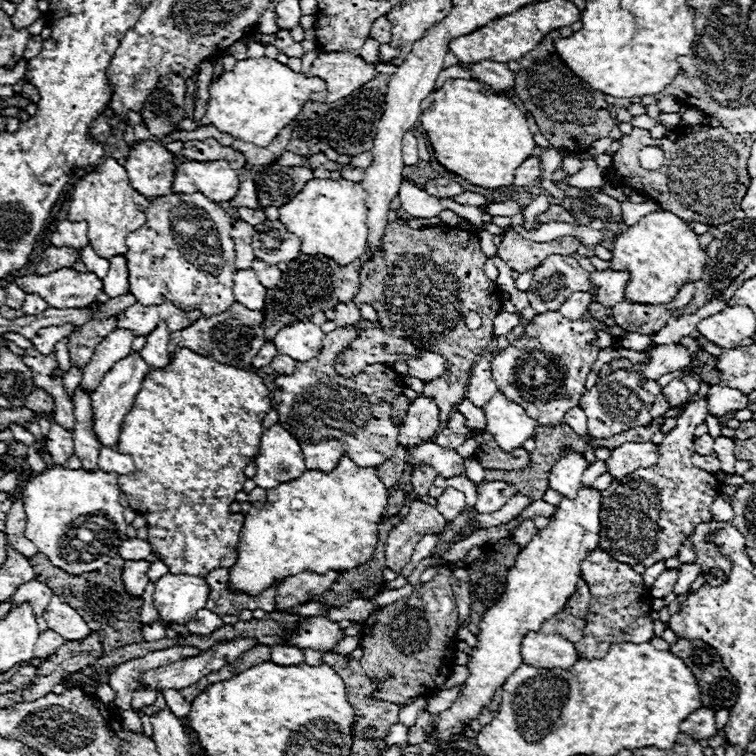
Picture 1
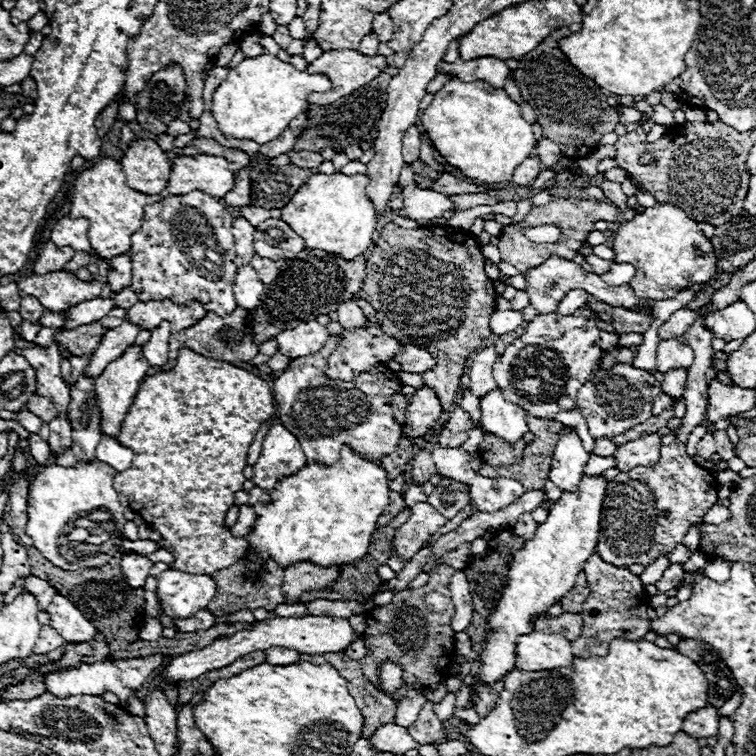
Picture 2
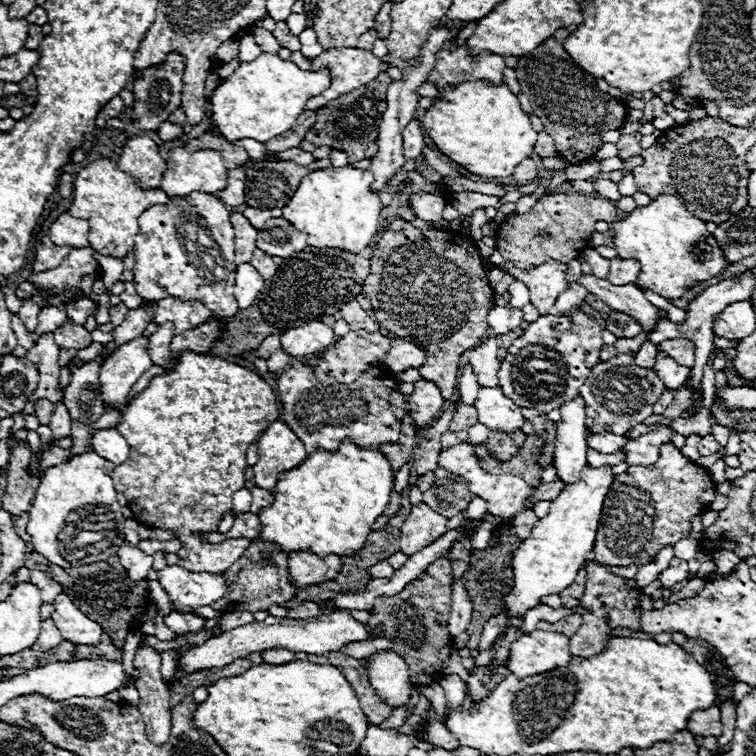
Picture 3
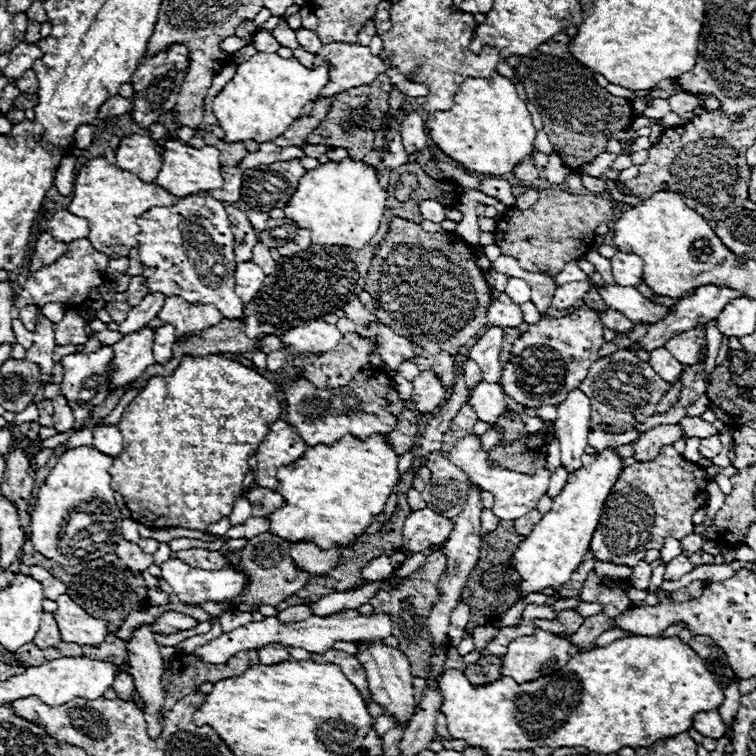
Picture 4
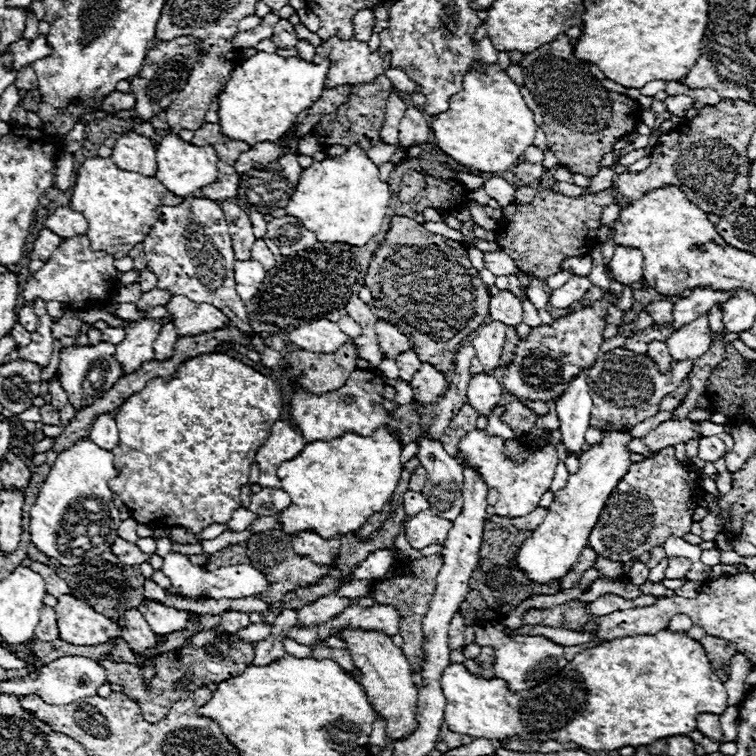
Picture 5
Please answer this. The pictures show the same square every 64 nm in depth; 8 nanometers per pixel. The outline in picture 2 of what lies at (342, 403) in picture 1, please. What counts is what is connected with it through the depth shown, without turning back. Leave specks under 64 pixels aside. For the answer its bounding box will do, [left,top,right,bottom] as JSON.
[272,336,402,464]

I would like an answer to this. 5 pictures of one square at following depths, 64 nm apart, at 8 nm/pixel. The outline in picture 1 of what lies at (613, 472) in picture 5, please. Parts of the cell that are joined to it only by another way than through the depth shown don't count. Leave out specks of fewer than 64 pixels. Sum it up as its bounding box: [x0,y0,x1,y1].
[432,486,602,742]

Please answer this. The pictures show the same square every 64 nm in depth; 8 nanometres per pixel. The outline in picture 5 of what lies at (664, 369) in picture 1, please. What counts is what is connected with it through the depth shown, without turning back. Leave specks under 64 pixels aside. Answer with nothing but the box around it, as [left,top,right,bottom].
[666,314,712,360]

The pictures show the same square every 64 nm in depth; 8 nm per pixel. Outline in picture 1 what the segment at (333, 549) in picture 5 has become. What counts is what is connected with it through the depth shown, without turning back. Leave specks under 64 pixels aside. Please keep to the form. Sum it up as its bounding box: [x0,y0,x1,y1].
[278,570,338,612]

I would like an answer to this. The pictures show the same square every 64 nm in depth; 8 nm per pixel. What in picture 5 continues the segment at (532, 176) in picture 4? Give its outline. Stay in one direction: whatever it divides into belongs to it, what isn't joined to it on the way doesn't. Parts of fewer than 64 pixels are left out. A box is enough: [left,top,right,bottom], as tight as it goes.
[512,162,546,184]

